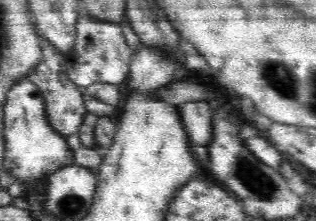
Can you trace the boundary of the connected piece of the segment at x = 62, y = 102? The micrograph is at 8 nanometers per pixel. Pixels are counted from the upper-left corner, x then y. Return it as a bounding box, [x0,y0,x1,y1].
[28,38,88,136]

